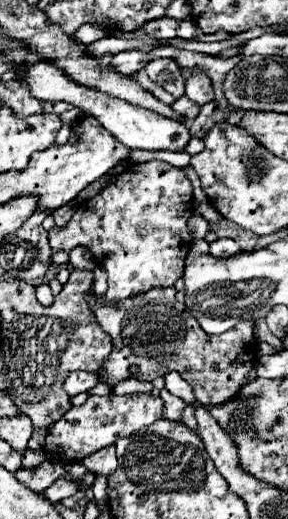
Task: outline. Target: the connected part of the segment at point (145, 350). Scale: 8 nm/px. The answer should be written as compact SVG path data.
M153 289L137 297L129 297L117 307L97 307L87 293L87 303L99 325L113 337L113 351L105 361L105 375L101 379L113 387L119 381L135 375L139 381L151 381L165 375L165 371L177 371L193 387L195 399L201 405L217 405L231 395L237 395L237 387L255 379L253 359L257 353L257 341L253 337L253 323L239 321L233 329L221 335L205 333L193 315L189 315L183 303L175 301L175 289Z

